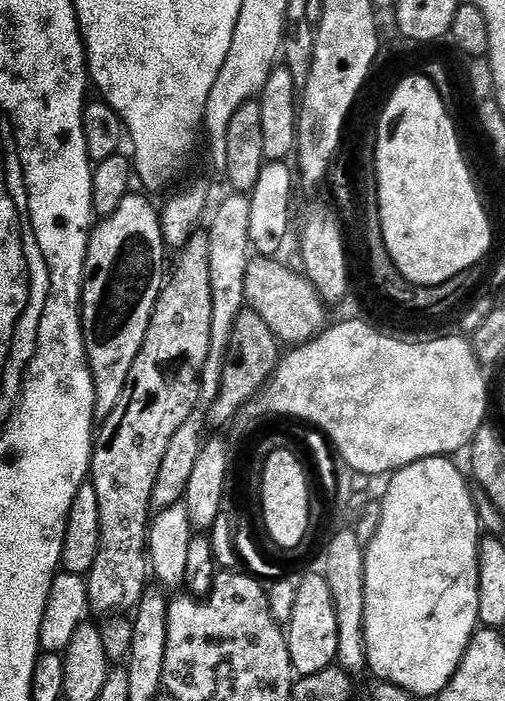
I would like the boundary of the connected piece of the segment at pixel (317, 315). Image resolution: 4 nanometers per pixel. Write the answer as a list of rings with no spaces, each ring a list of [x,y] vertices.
[[[257,255],[247,261],[245,270],[244,295],[247,303],[256,307],[258,315],[264,319],[269,333],[277,341],[288,346],[307,344],[313,336],[325,327],[329,309],[319,290],[308,280],[303,271],[295,272],[284,264],[275,264],[275,259]]]

